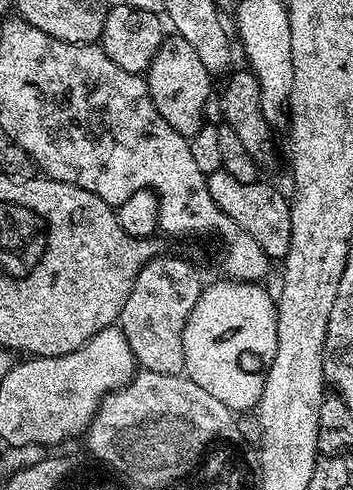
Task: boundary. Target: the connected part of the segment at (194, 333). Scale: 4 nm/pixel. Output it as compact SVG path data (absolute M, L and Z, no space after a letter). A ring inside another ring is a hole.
M223 280L203 287L184 329L184 374L198 388L222 400L233 412L248 412L259 403L264 381L276 351L276 302L255 282Z

